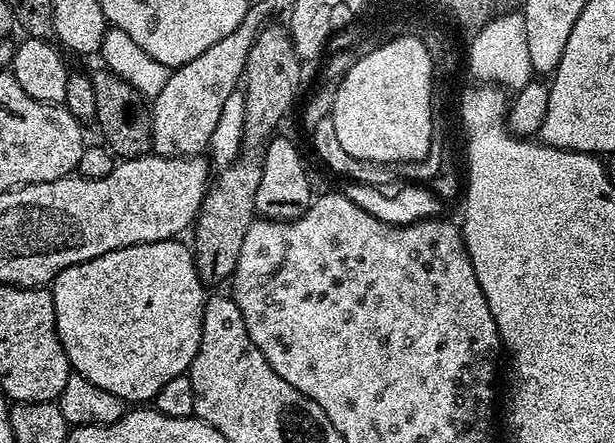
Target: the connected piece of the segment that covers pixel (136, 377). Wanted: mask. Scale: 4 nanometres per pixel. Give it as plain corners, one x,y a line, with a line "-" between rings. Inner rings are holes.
173,238
142,243
69,265
49,287
55,306
55,328
72,372
121,397
128,405
154,400
168,381
190,368
201,345
205,285
195,268
192,248
179,242
183,241

